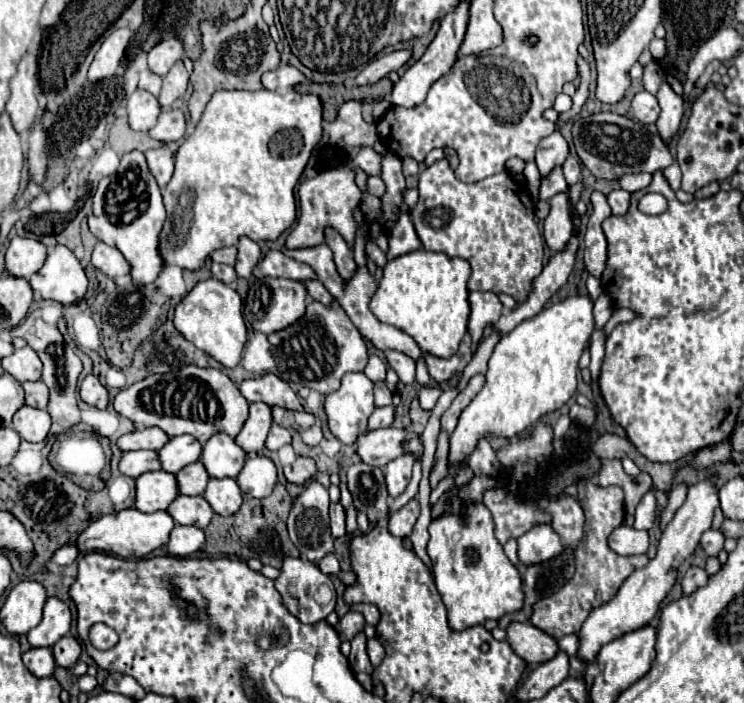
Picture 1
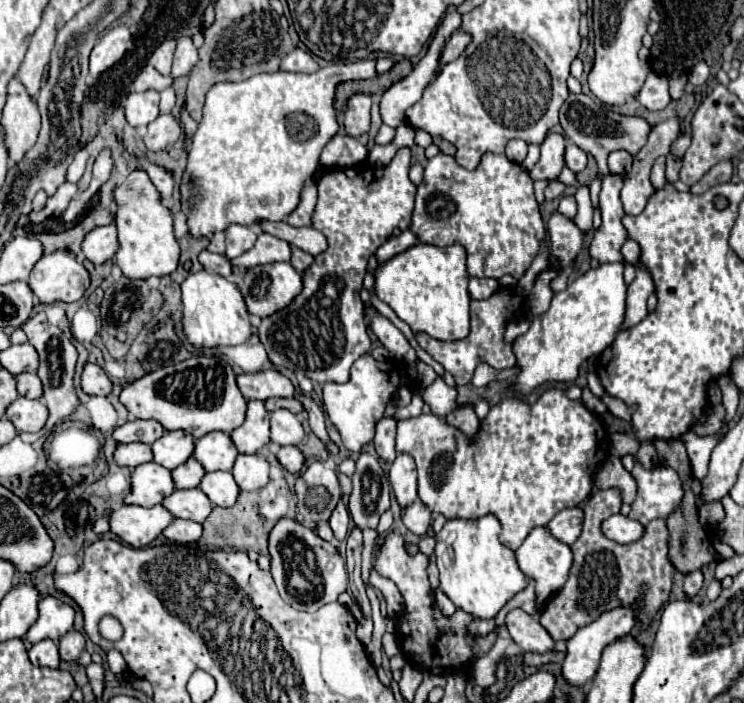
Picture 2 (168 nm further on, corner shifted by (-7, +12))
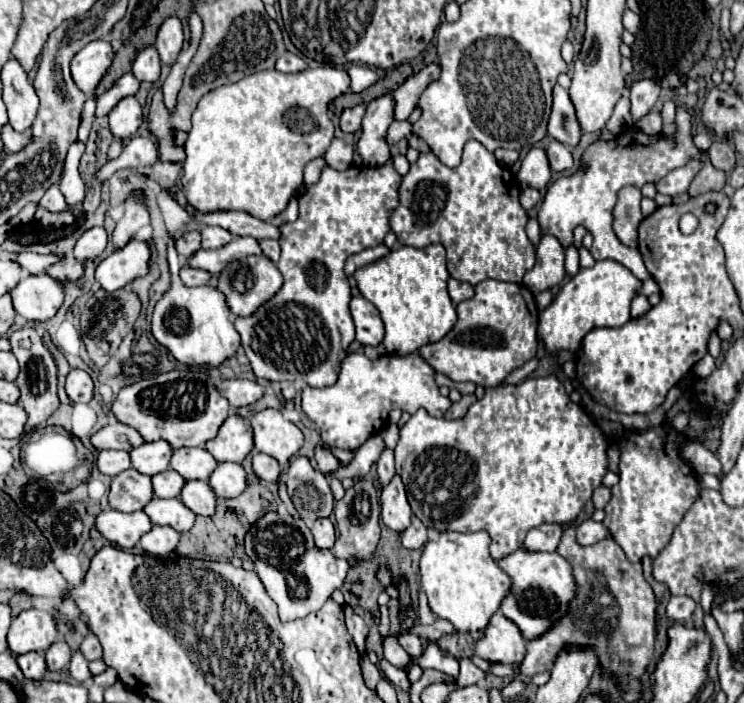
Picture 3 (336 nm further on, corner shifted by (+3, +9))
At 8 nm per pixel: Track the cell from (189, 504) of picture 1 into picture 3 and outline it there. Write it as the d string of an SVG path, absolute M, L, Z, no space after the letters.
M152 499L144 507L144 513L150 517L152 525L168 525L178 533L190 531L196 519L196 515L192 515L192 511L188 511L180 499Z

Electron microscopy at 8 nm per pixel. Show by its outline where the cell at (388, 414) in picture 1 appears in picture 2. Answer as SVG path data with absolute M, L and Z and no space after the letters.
M384 416L376 422L376 434L374 434L374 448L380 454L382 460L392 462L396 456L394 450L394 428L396 428L396 420L392 416Z

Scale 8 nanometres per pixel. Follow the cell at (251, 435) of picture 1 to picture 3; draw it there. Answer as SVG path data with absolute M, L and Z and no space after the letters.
M230 413L220 425L218 435L204 443L204 447L218 463L242 463L242 459L252 451L252 427L248 427L248 421L240 419L240 415Z

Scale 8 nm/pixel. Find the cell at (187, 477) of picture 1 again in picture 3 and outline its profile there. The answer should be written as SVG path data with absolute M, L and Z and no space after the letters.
M168 469L168 471L164 471L164 473L158 473L158 475L152 477L154 497L160 497L160 499L178 497L184 483L186 483L186 481L180 479L180 475L176 475L176 471L172 471L172 469Z

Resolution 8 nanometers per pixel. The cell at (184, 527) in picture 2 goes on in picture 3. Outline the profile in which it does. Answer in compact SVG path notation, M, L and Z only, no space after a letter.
M152 527L148 533L142 535L140 539L140 547L148 553L148 555L154 555L154 557L168 557L176 545L178 545L178 539L180 539L180 533L172 531L172 527Z

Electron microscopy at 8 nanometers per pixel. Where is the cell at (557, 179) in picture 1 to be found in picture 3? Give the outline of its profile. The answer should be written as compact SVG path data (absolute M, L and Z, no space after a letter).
M525 188L520 191L519 200L520 205L524 207L524 211L530 211L540 199L542 199L542 197L540 197L540 193L538 193L536 189Z

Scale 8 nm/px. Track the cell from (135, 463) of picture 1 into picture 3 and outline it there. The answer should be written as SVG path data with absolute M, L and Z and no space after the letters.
M100 451L96 465L98 465L100 473L110 475L110 477L114 477L114 475L132 467L130 455L126 451Z

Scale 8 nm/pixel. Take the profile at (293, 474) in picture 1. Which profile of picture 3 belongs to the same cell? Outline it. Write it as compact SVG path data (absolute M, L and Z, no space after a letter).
M254 453L254 457L252 457L252 469L254 469L256 477L262 479L262 481L276 481L278 475L280 475L280 465L270 455Z

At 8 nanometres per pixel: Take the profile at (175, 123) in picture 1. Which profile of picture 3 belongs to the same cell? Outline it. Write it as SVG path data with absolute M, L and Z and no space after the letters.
M132 137L128 141L128 145L122 149L120 157L116 161L108 161L100 169L98 177L102 181L106 181L118 169L124 169L124 167L138 169L138 167L144 167L144 165L154 165L156 161L158 161L158 147L156 147L156 143L150 137Z

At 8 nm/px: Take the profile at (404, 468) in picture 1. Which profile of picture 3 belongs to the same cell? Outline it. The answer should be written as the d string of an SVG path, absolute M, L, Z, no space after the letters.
M394 475L392 483L382 489L382 521L396 533L402 533L412 519L412 509L406 499L402 479Z

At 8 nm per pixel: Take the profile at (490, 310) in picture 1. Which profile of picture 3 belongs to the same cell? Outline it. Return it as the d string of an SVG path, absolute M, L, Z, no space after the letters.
M448 279L448 293L450 293L452 303L460 303L474 295L474 287L470 283L460 283L456 279Z

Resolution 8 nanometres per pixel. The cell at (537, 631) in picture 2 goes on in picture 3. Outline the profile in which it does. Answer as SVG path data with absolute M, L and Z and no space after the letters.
M494 613L490 623L484 629L484 635L476 641L474 653L490 663L520 663L524 659L524 647L526 639L516 631L516 625L510 619L504 619L504 615Z

